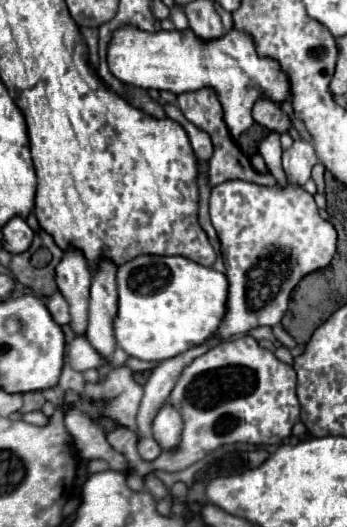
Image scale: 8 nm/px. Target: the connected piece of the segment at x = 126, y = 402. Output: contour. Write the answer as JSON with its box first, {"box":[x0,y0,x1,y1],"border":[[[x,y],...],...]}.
{"box":[84,366,140,432],"border":[[[122,366],[114,368],[106,382],[88,384],[84,398],[102,400],[106,398],[106,416],[116,420],[120,426],[126,426],[136,432],[136,412],[140,406],[140,384],[134,382],[132,372]]]}

